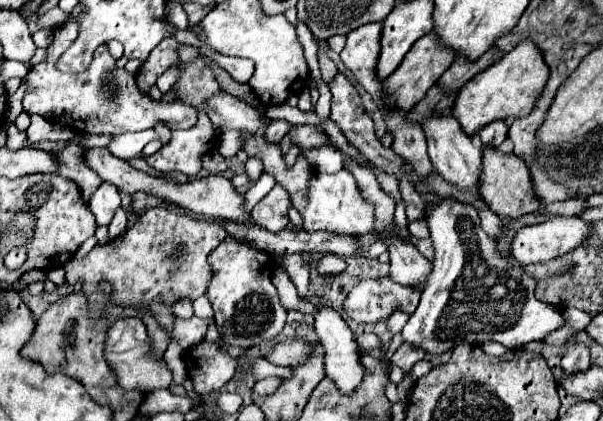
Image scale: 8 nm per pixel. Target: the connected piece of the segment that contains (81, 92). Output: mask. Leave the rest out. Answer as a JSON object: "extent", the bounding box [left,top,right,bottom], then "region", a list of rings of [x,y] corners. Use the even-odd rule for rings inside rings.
{"extent":[23,17,195,135],"region":[[[69,17],[61,27],[55,29],[55,39],[47,49],[47,59],[31,67],[31,71],[25,77],[27,85],[33,87],[23,97],[23,109],[27,113],[37,113],[53,123],[73,127],[75,131],[105,133],[105,135],[145,131],[145,129],[151,129],[157,121],[167,123],[171,129],[191,127],[191,123],[195,123],[193,107],[187,107],[179,101],[175,103],[153,101],[147,95],[141,95],[141,91],[135,85],[135,77],[125,69],[115,67],[115,59],[111,57],[107,45],[101,45],[95,49],[93,61],[85,71],[81,73],[59,71],[55,67],[57,59],[65,53],[65,49],[71,47],[75,39],[77,39],[77,21],[75,17]]]}

